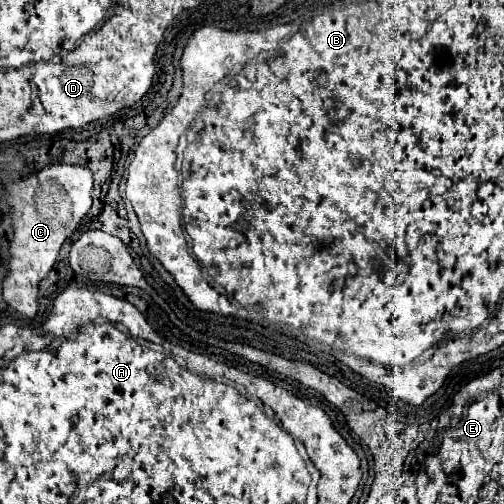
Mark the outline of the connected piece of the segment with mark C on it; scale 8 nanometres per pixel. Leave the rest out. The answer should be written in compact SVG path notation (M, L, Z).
M51 164L41 172L9 180L3 194L11 208L13 242L9 272L3 280L3 300L27 318L37 314L37 286L53 268L63 242L75 232L93 202L93 174L79 164Z

